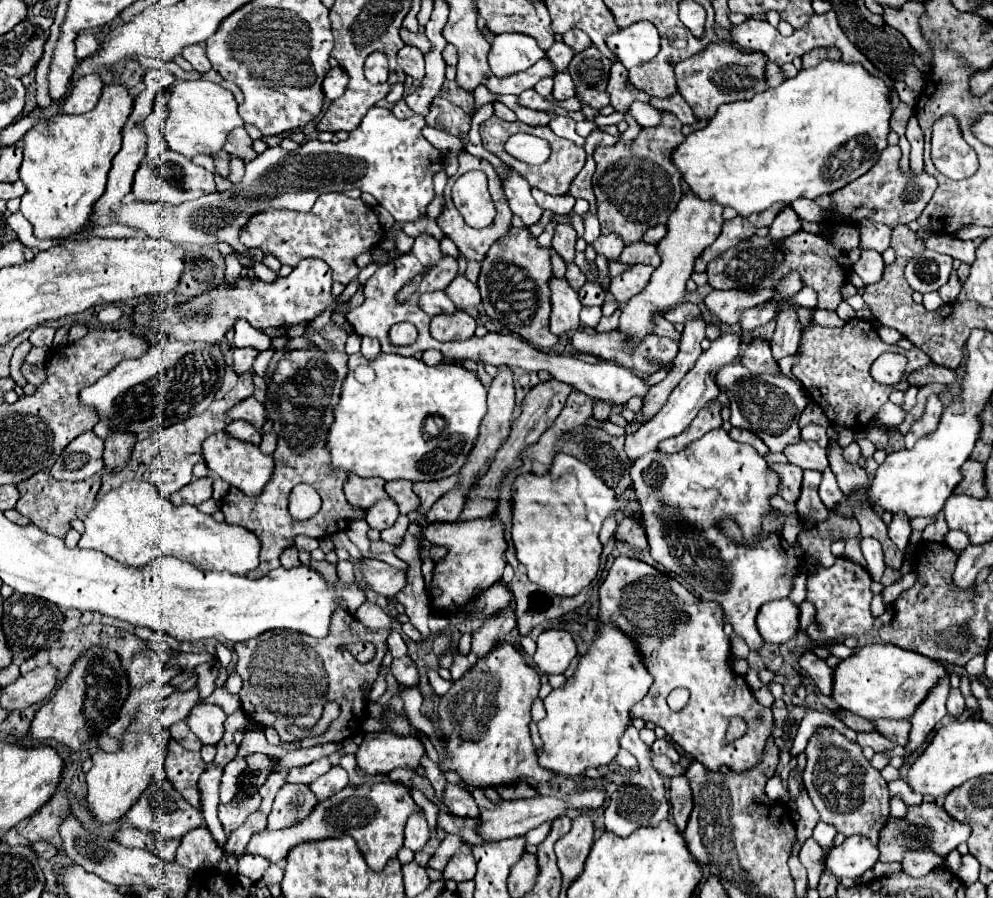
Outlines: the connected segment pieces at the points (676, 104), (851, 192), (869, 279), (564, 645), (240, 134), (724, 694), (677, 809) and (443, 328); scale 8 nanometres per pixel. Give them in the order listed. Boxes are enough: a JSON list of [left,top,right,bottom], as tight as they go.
[[651,94,697,124],[823,146,937,228],[855,250,885,284],[533,630,575,674],[223,126,257,162],[599,558,773,772],[669,776,693,832],[431,310,477,342]]

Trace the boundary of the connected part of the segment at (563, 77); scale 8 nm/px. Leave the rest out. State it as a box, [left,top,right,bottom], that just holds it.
[553,74,575,98]

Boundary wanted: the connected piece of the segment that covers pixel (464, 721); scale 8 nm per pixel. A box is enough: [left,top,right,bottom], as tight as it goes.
[439,642,555,788]

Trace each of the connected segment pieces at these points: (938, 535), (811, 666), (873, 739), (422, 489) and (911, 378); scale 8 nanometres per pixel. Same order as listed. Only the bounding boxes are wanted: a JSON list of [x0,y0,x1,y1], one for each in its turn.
[[922,511,949,542],[799,652,833,696],[857,732,895,754],[413,476,457,515],[907,364,957,386]]

